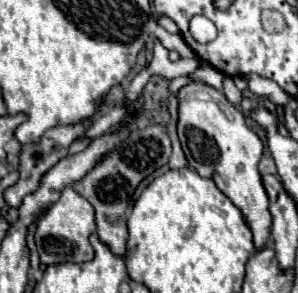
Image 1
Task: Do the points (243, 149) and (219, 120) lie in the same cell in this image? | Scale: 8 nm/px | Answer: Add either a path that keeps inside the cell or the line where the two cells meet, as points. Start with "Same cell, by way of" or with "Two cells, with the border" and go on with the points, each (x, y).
Same cell, by way of (229, 137)

